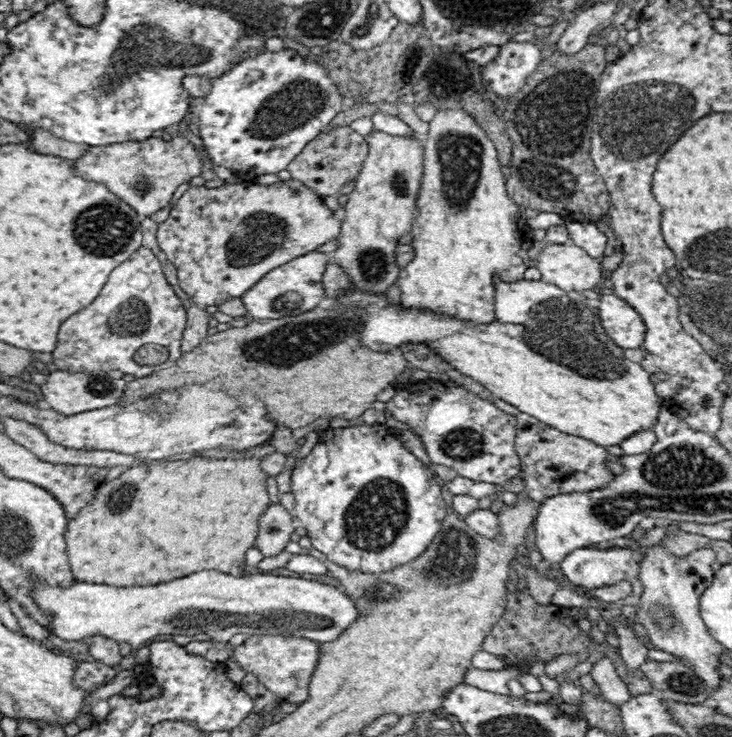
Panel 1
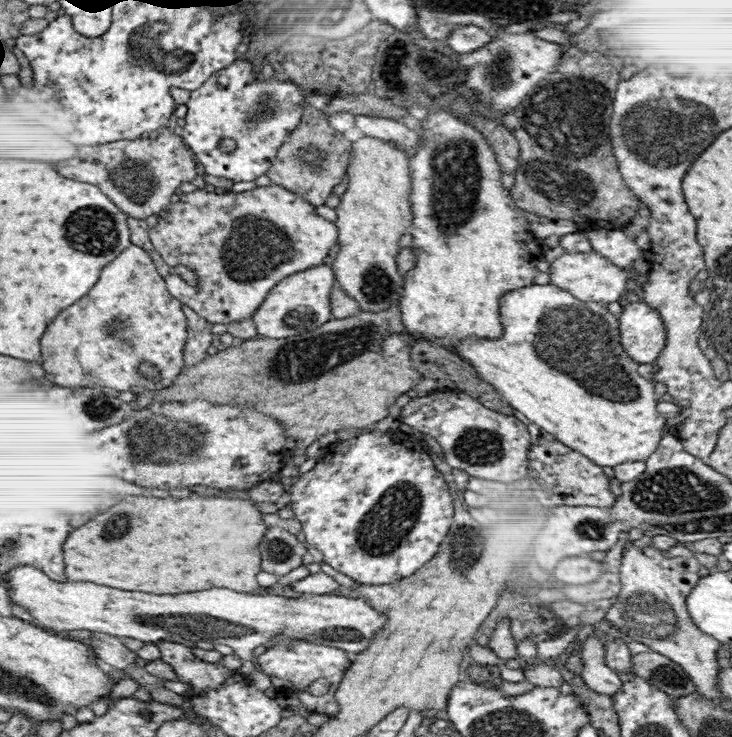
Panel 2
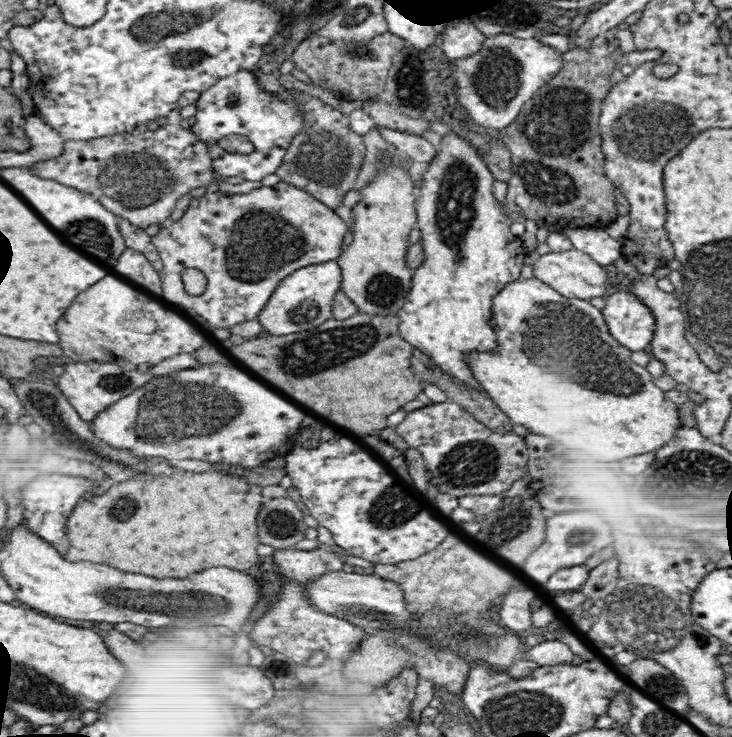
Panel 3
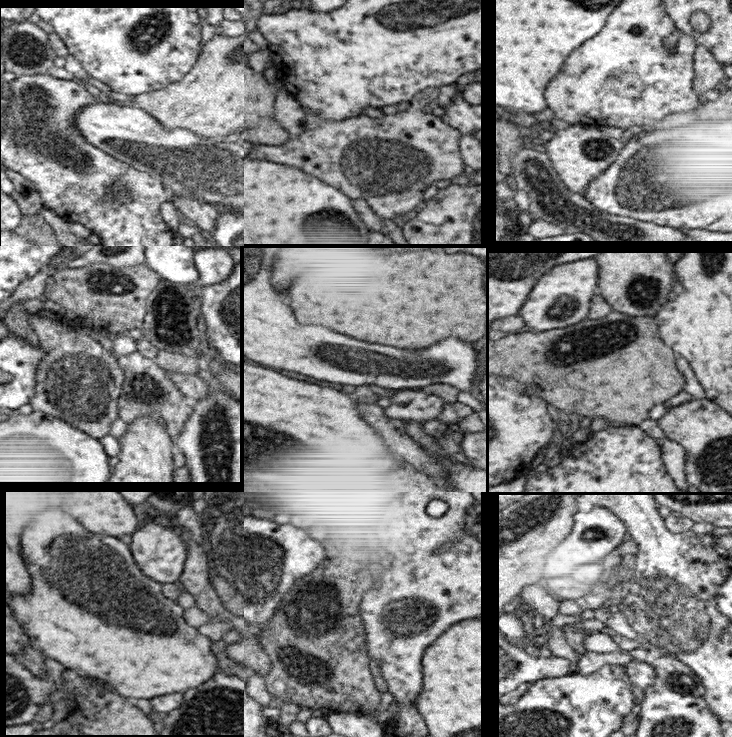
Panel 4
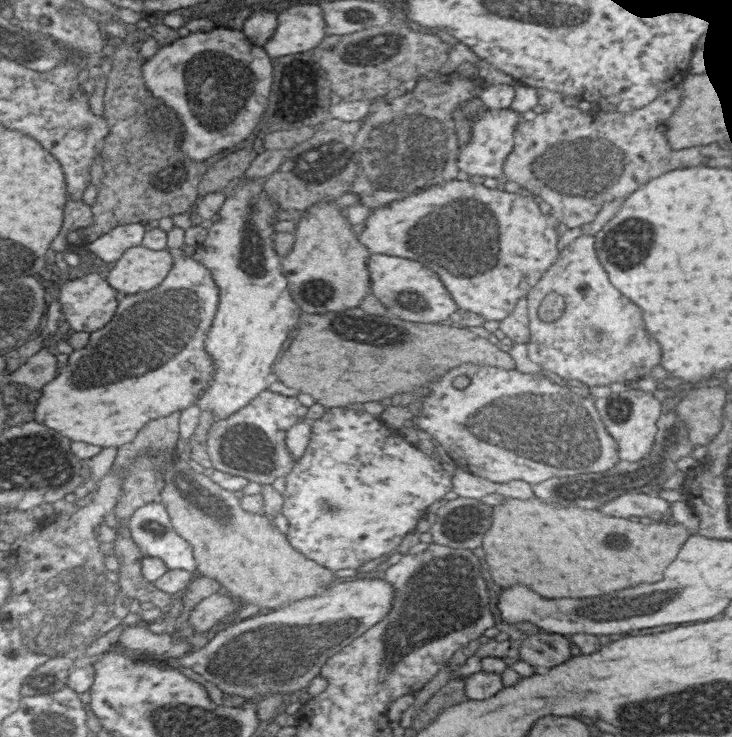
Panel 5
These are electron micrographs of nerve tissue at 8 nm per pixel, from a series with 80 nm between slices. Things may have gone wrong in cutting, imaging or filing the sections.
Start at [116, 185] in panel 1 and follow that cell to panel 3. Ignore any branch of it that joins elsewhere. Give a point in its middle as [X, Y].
[140, 176]

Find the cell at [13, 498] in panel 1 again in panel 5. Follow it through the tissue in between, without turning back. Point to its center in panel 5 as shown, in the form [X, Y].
[653, 506]

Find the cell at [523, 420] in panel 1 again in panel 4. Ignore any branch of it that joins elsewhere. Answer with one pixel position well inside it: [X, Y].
[668, 607]

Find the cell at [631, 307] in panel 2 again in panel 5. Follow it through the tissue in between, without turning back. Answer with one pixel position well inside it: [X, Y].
[89, 303]

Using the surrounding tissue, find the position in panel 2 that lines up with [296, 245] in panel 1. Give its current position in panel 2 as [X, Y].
[293, 257]

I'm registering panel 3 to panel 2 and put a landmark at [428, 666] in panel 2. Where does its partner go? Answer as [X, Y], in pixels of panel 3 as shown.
[438, 642]

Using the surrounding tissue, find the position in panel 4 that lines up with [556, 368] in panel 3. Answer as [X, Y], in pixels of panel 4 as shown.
[81, 602]

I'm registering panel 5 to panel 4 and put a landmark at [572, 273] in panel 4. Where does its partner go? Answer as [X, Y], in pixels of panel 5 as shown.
[406, 270]

